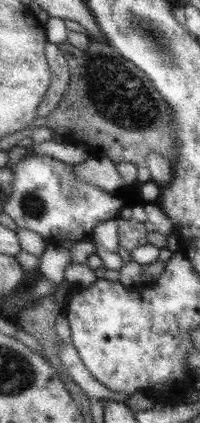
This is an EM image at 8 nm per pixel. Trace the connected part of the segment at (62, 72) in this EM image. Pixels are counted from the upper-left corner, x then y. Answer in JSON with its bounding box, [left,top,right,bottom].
[38,43,71,117]

